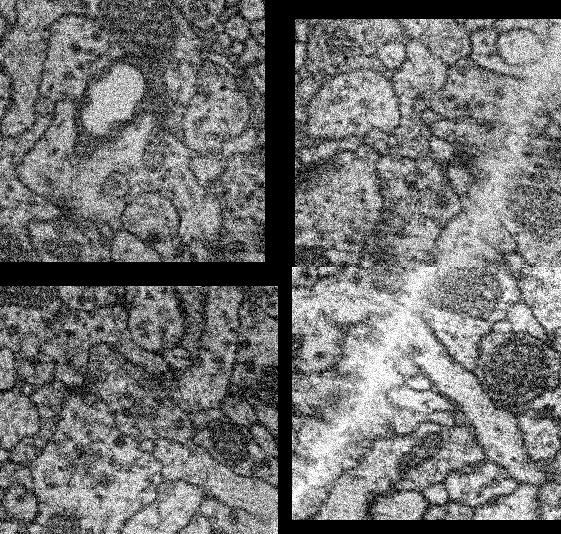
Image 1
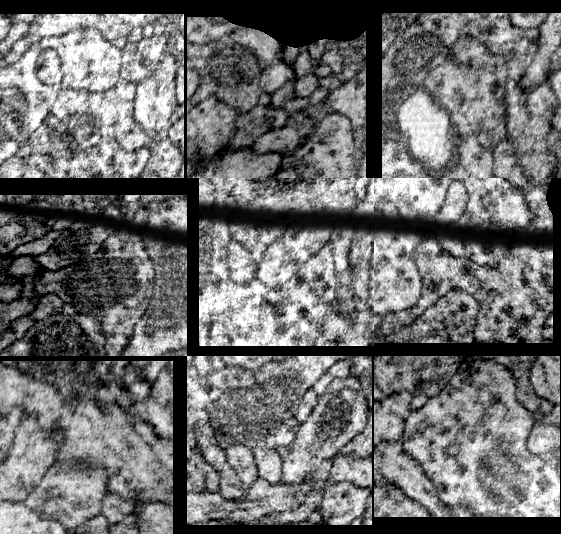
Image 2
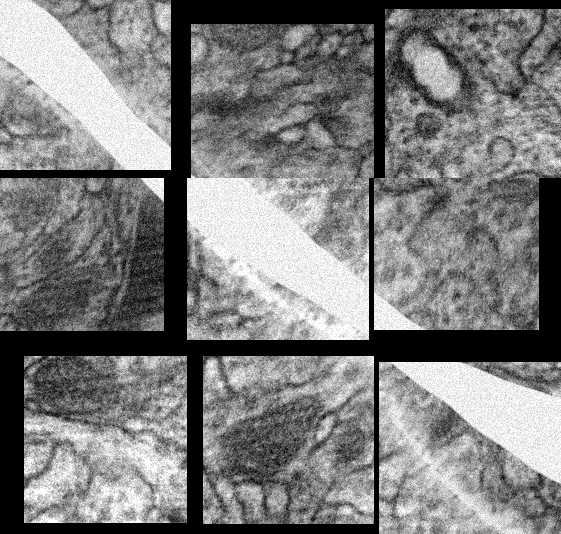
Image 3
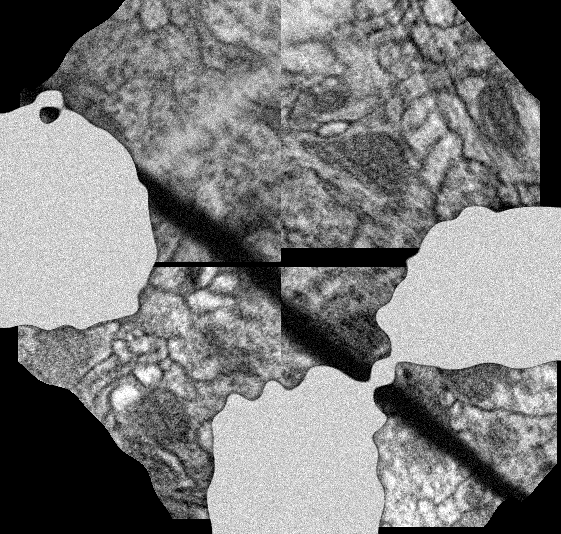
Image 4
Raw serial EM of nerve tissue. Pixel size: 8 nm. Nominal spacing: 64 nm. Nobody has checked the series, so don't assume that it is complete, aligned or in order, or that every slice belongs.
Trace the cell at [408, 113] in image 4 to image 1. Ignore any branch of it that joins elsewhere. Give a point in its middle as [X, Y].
[313, 437]

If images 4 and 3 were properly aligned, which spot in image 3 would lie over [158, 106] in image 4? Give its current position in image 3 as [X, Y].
[486, 253]

